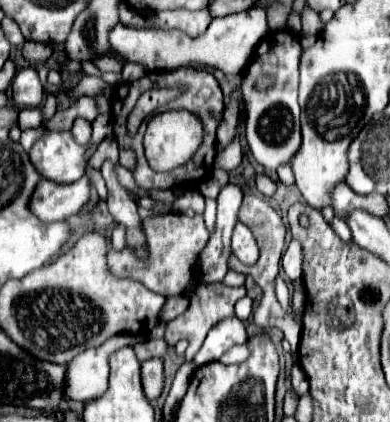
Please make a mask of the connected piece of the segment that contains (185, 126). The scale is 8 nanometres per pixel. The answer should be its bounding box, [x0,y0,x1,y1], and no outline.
[144,110,203,172]

